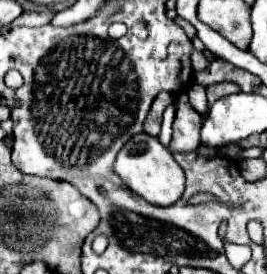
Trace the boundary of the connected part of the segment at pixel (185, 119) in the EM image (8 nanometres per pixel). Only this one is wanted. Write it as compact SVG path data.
M186 94L176 96L176 120L170 150L172 152L194 152L200 146L200 126L202 116L190 106Z

